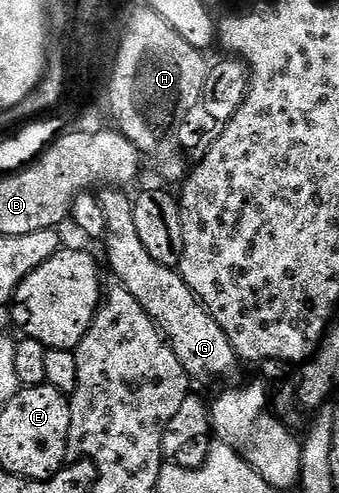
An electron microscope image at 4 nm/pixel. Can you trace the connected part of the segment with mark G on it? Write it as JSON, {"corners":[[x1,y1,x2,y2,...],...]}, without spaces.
{"corners":[[105,189,100,192,98,199,103,205,103,213,107,220,107,233,103,240,106,247,105,253,110,263,109,267,117,277,116,282,127,289,129,293,142,305,145,312,156,321,162,335,168,339,173,346,173,351,179,357,179,361,189,372,190,376,201,379,225,379,233,370,239,366,239,360,230,339,213,317,211,317,204,306,195,297,192,289,183,281,180,272,172,267,159,265,151,253,143,246,143,241,136,232,133,202,130,196,121,189]]}

